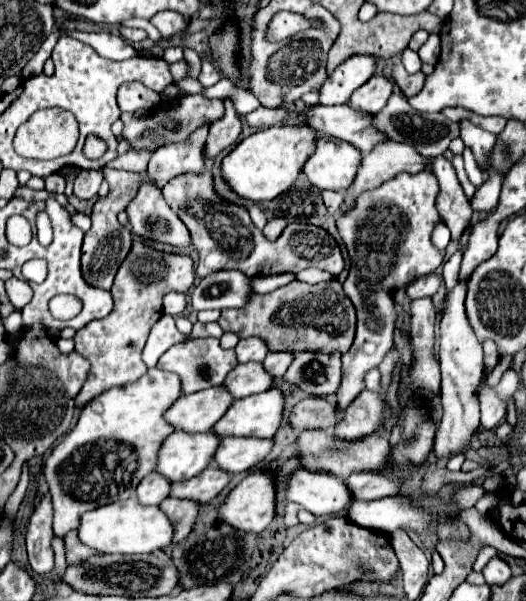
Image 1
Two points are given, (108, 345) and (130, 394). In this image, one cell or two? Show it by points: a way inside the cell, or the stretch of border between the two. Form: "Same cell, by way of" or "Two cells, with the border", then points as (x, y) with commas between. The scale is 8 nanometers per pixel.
Two cells, with the border (79, 411), (83, 410), (87, 403), (90, 403), (95, 397), (102, 395), (105, 391), (136, 383), (148, 371), (148, 368)

